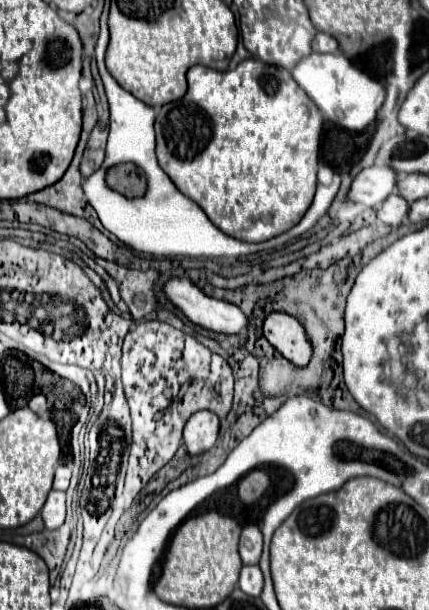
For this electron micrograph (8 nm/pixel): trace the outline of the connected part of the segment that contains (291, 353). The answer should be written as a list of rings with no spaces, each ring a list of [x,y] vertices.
[[[273,312],[265,318],[263,324],[265,338],[293,364],[307,366],[309,358],[313,356],[313,344],[305,334],[301,322],[289,314]]]

